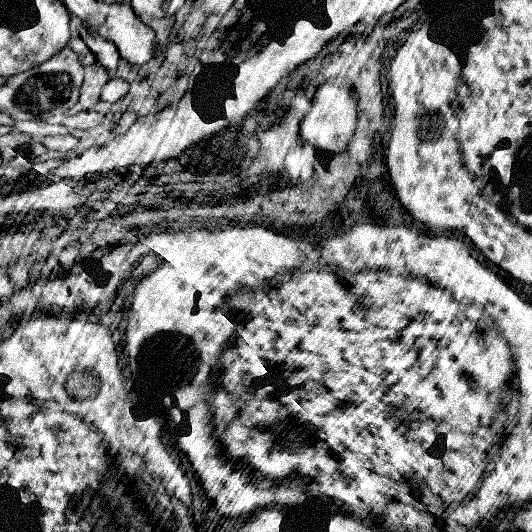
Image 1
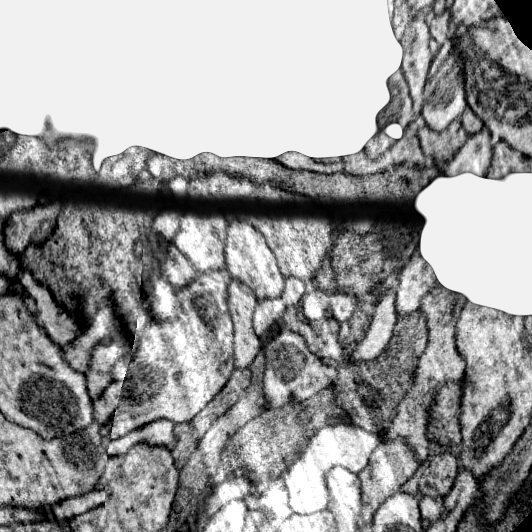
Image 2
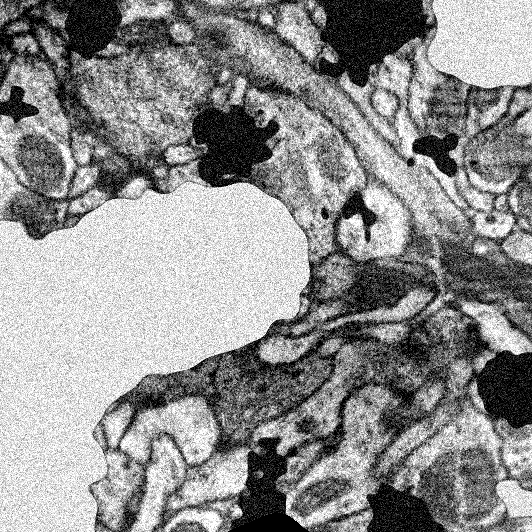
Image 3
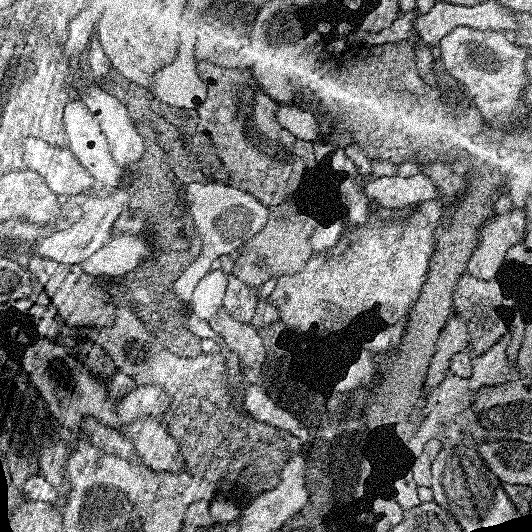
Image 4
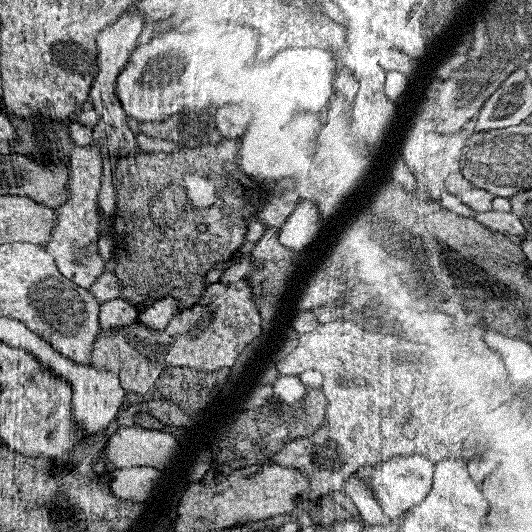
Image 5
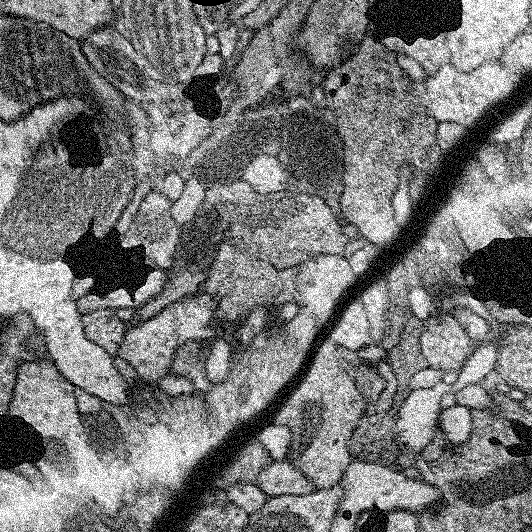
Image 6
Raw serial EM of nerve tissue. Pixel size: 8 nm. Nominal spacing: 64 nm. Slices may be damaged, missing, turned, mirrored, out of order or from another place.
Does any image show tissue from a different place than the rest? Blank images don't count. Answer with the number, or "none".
1

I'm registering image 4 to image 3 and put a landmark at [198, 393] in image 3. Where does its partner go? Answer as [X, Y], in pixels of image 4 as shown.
[154, 247]

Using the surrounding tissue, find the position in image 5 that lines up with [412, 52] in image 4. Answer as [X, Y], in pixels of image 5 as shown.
[134, 153]

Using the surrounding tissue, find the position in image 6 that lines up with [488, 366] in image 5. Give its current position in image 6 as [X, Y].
[355, 71]

